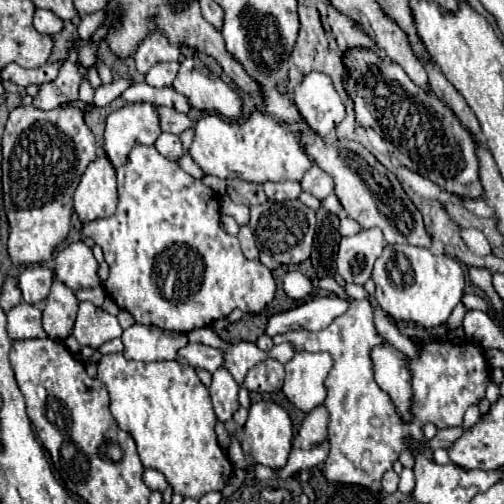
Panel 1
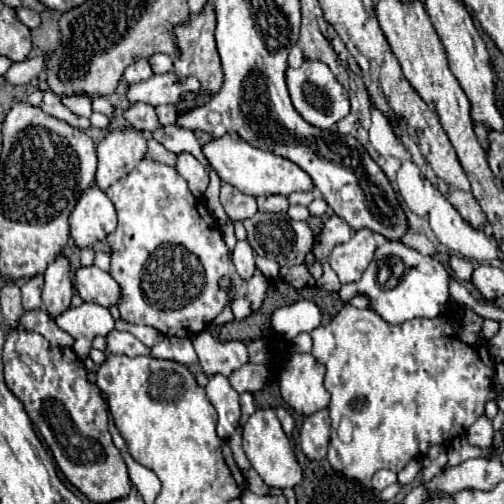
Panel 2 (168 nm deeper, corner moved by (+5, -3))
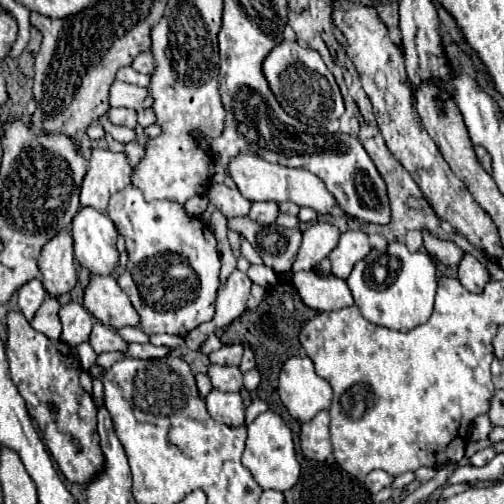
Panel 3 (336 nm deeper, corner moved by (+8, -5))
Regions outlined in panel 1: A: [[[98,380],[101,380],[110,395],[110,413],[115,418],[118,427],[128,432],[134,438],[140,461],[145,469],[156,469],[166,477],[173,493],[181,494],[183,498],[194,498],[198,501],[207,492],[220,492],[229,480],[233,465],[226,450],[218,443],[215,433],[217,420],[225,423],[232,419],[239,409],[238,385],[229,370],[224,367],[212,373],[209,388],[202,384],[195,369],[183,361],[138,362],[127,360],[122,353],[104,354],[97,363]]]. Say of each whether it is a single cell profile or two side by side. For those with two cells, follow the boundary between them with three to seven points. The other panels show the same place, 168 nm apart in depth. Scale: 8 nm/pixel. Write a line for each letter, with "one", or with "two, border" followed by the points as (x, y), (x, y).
A: two, border (209, 388), (208, 396), (217, 419)

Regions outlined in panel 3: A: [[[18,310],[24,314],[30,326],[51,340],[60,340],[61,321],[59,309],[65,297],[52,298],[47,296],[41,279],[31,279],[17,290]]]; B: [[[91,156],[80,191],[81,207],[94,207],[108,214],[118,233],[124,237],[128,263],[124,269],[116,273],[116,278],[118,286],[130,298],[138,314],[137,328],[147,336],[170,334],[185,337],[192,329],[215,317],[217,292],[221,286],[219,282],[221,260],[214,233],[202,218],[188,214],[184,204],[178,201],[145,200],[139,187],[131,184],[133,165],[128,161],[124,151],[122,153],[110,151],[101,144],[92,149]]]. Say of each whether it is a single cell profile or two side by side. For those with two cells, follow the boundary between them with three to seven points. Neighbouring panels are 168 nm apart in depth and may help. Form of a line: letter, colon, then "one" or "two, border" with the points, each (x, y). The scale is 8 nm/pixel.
A: two, border (47, 296), (37, 309), (29, 322)
B: two, border (130, 184), (128, 183), (109, 197), (106, 208), (107, 213)

